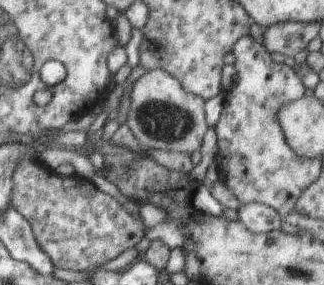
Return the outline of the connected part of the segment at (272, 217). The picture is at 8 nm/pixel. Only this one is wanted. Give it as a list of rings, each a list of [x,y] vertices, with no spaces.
[[[248,203],[241,205],[238,212],[238,221],[254,235],[266,235],[271,231],[285,228],[281,215],[273,207],[261,203]]]

